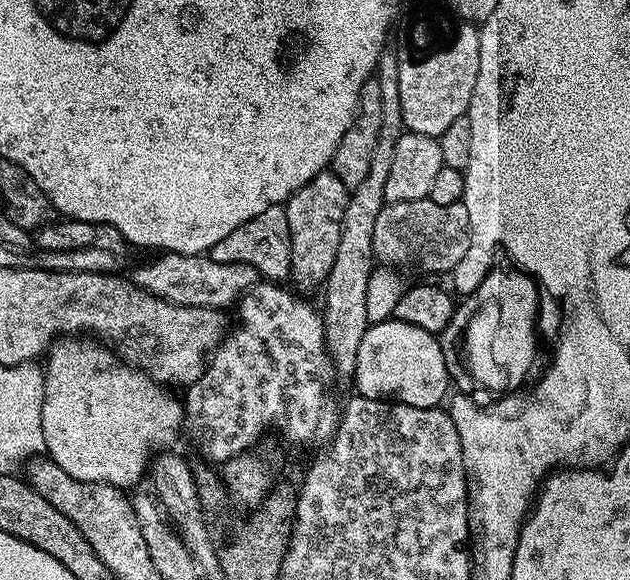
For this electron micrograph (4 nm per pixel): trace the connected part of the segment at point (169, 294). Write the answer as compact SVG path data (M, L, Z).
M170 251L157 256L153 263L146 263L136 272L131 272L132 282L154 297L183 307L228 309L231 303L232 306L239 304L240 298L262 279L254 265L214 261L208 253L184 255L180 251Z

